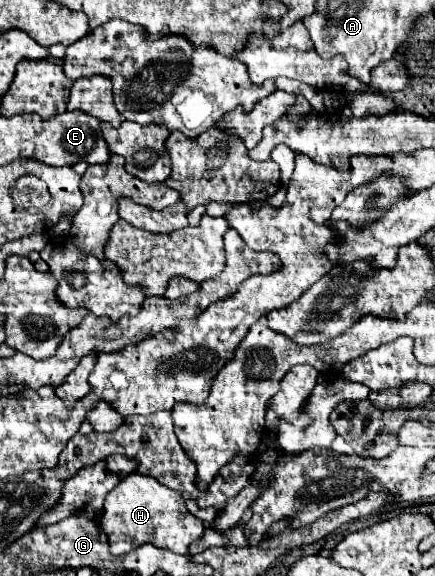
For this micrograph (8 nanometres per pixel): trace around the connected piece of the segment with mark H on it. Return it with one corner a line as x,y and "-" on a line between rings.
136,472
132,476
124,476
108,492
104,500
104,514
100,518
100,526
108,534
110,552
114,556
130,552
132,548
138,548
146,542
160,548
168,548
176,554
184,554
188,550
188,544
200,540
204,530
204,522
188,512
184,498
178,492
172,492
154,478

